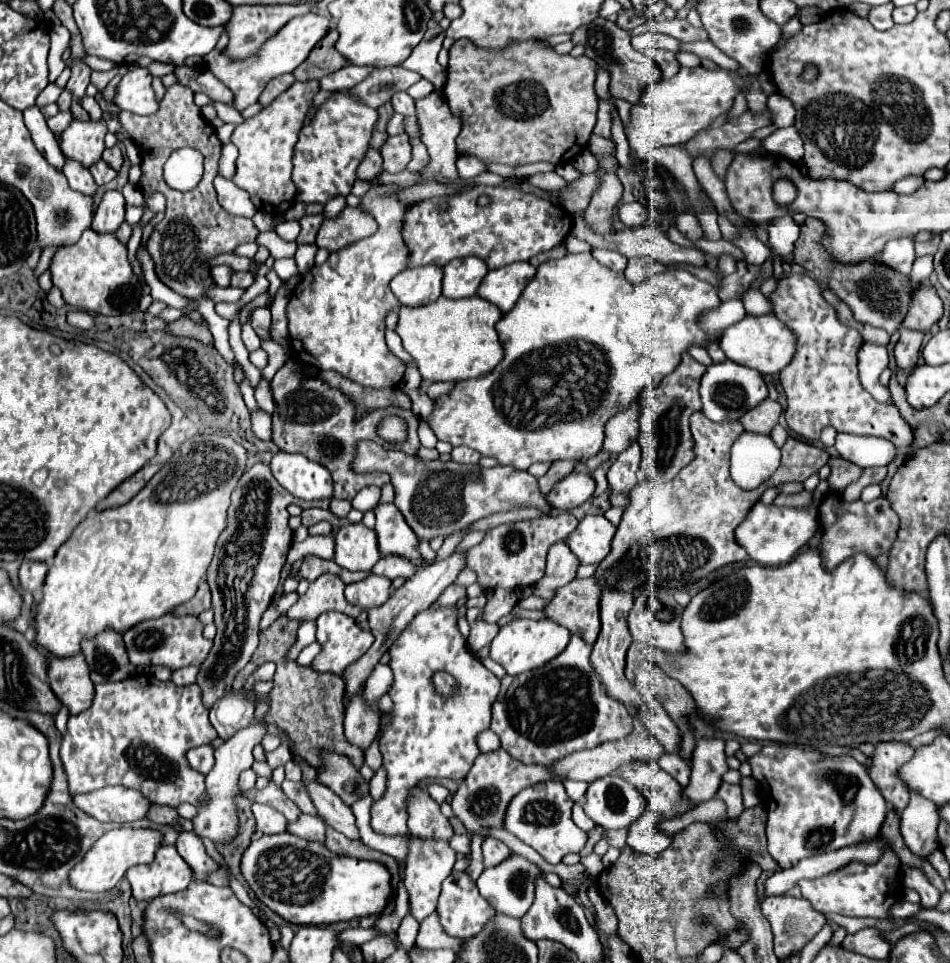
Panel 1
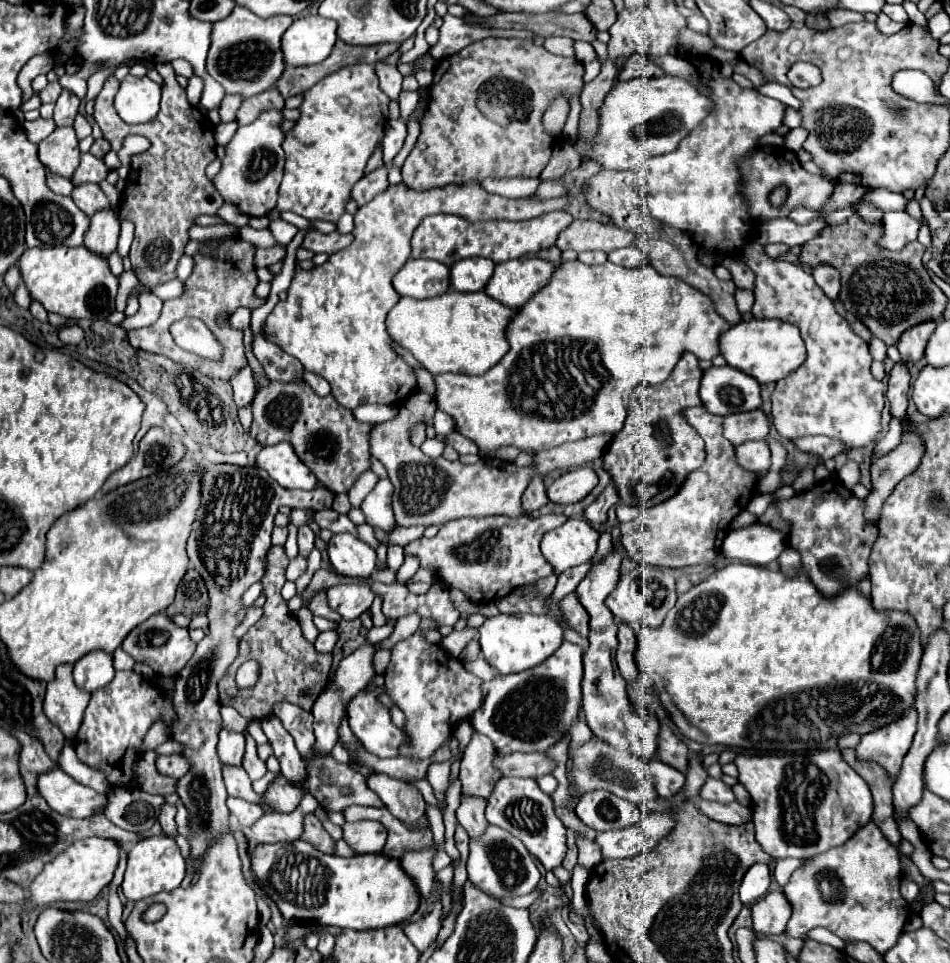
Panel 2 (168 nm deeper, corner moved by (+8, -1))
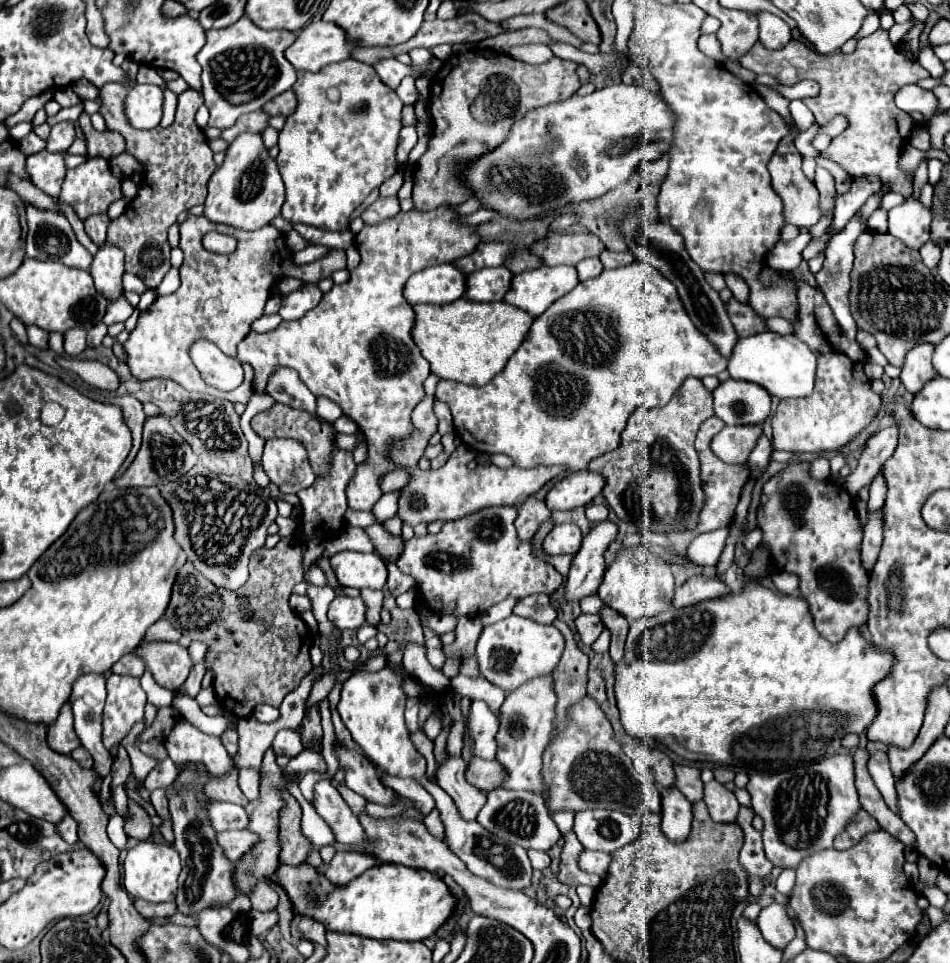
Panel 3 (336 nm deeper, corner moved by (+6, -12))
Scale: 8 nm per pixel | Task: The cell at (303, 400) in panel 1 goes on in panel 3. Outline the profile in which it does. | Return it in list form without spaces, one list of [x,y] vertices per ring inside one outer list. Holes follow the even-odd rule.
[[[276,403],[270,409],[258,413],[252,419],[252,429],[256,431],[256,435],[260,435],[264,441],[268,439],[294,439],[298,443],[304,445],[310,465],[316,473],[316,477],[326,475],[330,471],[332,465],[332,451],[334,451],[334,439],[336,439],[336,429],[332,423],[318,419],[316,415],[308,413],[308,411],[300,411],[300,409],[292,409],[288,405]]]

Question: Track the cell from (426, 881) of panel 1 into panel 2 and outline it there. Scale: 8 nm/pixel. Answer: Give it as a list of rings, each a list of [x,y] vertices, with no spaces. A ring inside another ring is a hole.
[[[350,806],[342,810],[342,816],[346,822],[358,822],[358,820],[374,820],[386,826],[388,840],[384,844],[384,852],[392,858],[400,858],[404,850],[418,850],[432,844],[432,832],[430,830],[408,830],[398,818],[394,818],[386,808],[366,808],[366,806]]]

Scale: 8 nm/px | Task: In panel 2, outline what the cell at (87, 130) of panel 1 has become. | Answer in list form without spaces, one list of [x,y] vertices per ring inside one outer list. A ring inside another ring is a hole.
[[[56,128],[46,140],[42,140],[38,144],[38,160],[48,168],[48,172],[70,178],[80,164],[80,150],[74,128]]]

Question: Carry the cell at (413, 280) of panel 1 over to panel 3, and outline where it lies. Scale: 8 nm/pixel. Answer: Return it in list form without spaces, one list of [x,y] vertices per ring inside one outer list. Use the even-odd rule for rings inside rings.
[[[434,265],[414,273],[404,285],[404,297],[410,305],[432,303],[446,305],[464,295],[466,275],[454,265]]]

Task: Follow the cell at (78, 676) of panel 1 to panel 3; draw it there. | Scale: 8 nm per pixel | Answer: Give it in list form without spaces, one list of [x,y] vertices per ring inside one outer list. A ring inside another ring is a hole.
[[[70,701],[62,707],[56,723],[50,723],[48,727],[48,745],[64,755],[70,755],[76,747],[80,747],[80,739],[74,733],[74,717]]]

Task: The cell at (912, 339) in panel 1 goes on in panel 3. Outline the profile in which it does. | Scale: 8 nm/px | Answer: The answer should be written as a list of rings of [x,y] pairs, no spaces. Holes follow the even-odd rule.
[[[890,425],[886,429],[880,429],[868,443],[864,445],[864,451],[858,459],[858,467],[844,479],[846,491],[856,497],[858,489],[870,485],[874,475],[884,467],[886,459],[894,453],[898,445],[898,427]]]

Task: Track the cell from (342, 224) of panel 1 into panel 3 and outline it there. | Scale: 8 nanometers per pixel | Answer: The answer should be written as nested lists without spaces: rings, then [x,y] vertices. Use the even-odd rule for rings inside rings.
[[[188,217],[180,225],[180,247],[184,251],[184,263],[180,267],[182,285],[176,293],[158,297],[150,309],[146,309],[138,317],[136,329],[130,333],[128,341],[122,345],[126,351],[126,363],[130,367],[132,377],[146,381],[154,377],[174,379],[188,391],[208,393],[218,399],[228,399],[232,403],[248,403],[254,395],[252,365],[242,363],[244,381],[234,391],[216,391],[208,387],[202,379],[196,383],[196,369],[188,357],[188,347],[194,339],[210,339],[216,343],[226,355],[236,357],[238,343],[250,333],[250,323],[262,317],[268,297],[272,295],[272,283],[276,277],[296,277],[308,283],[318,283],[324,277],[330,277],[336,269],[346,269],[346,253],[344,249],[330,249],[322,259],[306,263],[302,267],[292,265],[292,255],[287,251],[285,235],[266,225],[258,231],[244,231],[222,223],[212,223],[206,217]],[[208,231],[228,233],[238,239],[238,247],[230,255],[210,253],[202,245],[202,237]],[[278,239],[278,240],[276,240]],[[277,253],[280,256],[278,263]]]

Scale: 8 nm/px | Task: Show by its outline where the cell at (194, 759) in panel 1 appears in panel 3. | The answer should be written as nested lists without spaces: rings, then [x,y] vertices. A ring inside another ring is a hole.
[[[164,759],[160,761],[144,779],[144,787],[152,793],[154,789],[166,789],[174,779],[178,777],[178,769],[172,763],[172,759]]]

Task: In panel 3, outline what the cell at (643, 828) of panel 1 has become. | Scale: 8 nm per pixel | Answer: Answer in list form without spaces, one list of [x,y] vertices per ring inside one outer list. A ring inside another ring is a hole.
[[[582,851],[580,855],[580,867],[588,873],[598,873],[598,875],[606,875],[608,867],[612,863],[612,855],[606,851]]]

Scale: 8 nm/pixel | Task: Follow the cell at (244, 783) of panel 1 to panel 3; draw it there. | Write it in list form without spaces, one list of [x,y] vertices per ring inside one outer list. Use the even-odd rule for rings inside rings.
[[[226,731],[224,735],[222,735],[222,743],[224,743],[224,747],[226,747],[226,751],[234,757],[236,753],[238,753],[238,733],[236,731]]]

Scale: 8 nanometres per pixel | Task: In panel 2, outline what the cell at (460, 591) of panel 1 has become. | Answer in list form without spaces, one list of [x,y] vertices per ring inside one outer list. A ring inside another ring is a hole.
[[[410,614],[410,616],[404,616],[400,620],[396,620],[396,628],[394,628],[394,634],[378,644],[374,644],[374,648],[392,648],[396,642],[412,636],[416,630],[420,628],[420,618],[416,614]]]

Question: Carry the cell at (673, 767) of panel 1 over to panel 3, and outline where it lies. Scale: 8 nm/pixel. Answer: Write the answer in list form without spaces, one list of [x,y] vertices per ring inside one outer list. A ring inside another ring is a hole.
[[[676,787],[662,791],[662,831],[672,841],[686,839],[692,823],[692,805]]]

